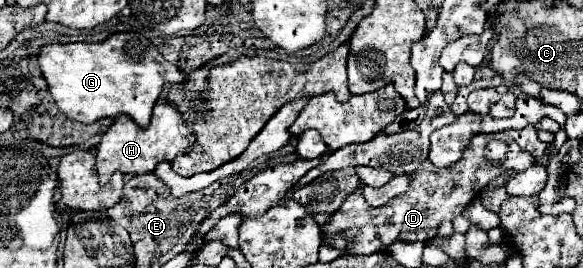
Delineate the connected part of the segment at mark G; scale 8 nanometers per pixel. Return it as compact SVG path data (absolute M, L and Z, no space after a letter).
M138 32L112 34L104 42L50 42L40 48L36 58L60 114L82 124L126 114L144 128L150 122L152 106L162 86L166 82L184 82L180 68L168 62L160 50Z

